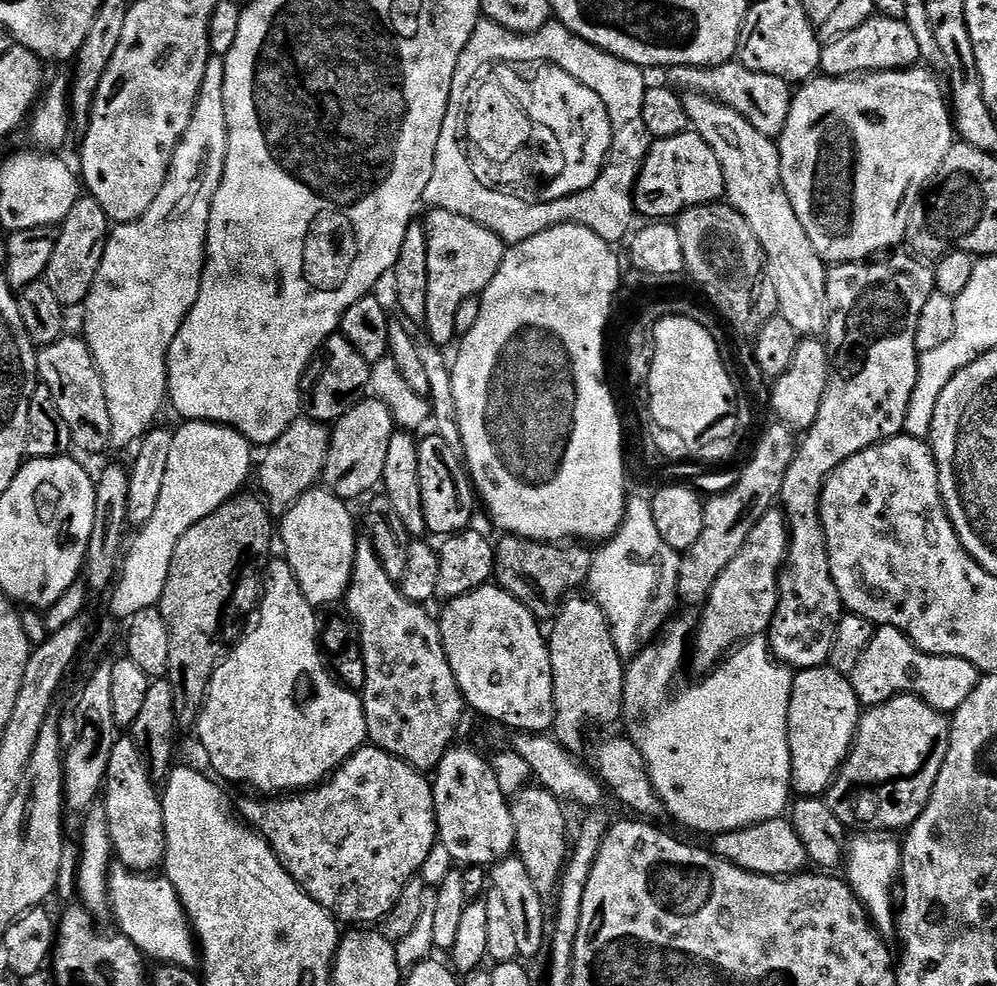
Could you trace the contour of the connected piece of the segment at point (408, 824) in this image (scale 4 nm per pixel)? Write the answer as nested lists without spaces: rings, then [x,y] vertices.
[[[375,746],[359,748],[324,783],[317,784],[314,788],[295,794],[284,794],[279,798],[256,799],[260,800],[244,800],[241,802],[240,812],[238,808],[239,819],[243,820],[249,828],[259,832],[267,840],[273,852],[276,853],[276,857],[280,860],[281,866],[292,875],[294,882],[298,882],[300,889],[309,898],[321,904],[337,921],[343,922],[345,925],[348,923],[348,926],[372,926],[383,920],[386,914],[390,914],[390,910],[394,910],[402,890],[407,886],[408,881],[419,873],[422,862],[426,862],[426,854],[430,854],[430,850],[438,842],[432,780],[425,773],[417,772],[415,768],[410,767],[404,760],[399,760],[398,757],[392,756],[389,752],[384,752],[381,748]]]

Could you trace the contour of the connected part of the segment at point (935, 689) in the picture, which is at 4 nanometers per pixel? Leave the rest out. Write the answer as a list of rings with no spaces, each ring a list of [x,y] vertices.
[[[877,627],[850,679],[854,694],[865,709],[890,702],[895,696],[917,696],[922,702],[934,706],[934,710],[954,714],[962,702],[974,694],[981,675],[973,664],[962,658],[926,654],[897,628]]]

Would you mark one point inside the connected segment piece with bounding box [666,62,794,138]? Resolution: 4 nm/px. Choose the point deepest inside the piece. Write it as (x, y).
(764, 101)

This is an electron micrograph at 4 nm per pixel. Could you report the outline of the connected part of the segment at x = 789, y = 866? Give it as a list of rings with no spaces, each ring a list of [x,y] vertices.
[[[785,817],[771,819],[770,822],[756,823],[754,826],[744,827],[742,830],[717,833],[710,844],[711,851],[716,856],[730,863],[756,874],[763,876],[799,875],[809,865],[806,848],[798,837],[791,821]]]

